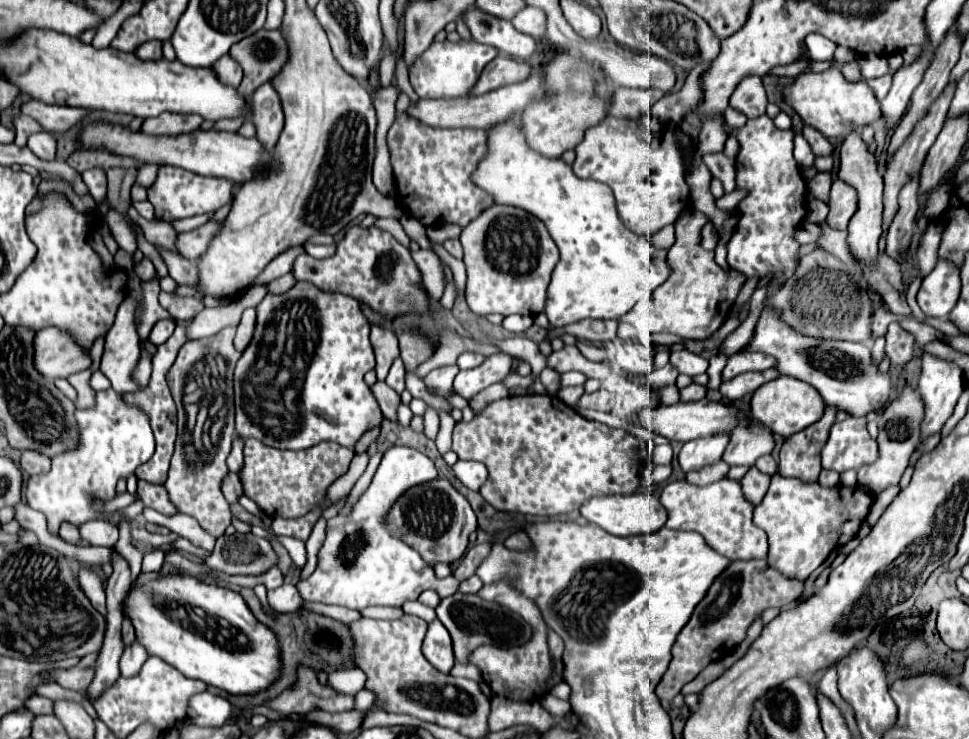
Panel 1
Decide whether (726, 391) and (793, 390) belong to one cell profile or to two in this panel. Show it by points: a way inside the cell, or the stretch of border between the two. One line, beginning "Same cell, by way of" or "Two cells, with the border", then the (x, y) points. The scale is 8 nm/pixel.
Two cells, with the border (752, 394), (757, 389), (760, 389), (763, 385), (765, 385), (765, 383), (769, 383), (769, 381), (774, 381), (775, 379), (778, 379), (782, 374)

